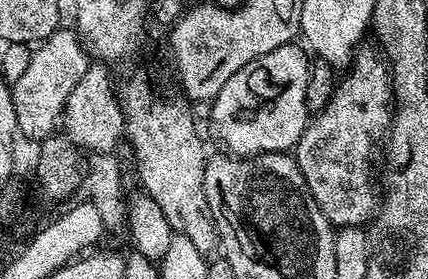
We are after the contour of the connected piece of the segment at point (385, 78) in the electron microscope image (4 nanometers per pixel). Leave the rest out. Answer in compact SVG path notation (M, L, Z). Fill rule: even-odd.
M373 46L365 47L355 50L347 75L337 80L328 105L307 122L300 141L292 149L312 197L320 205L320 213L335 228L369 224L380 206L376 167L370 162L374 159L374 146L385 140L390 129L390 69Z

